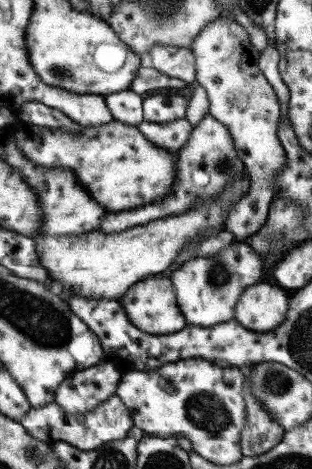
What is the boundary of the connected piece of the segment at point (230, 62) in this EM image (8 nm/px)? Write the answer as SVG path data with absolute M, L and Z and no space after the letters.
M219 17L209 21L193 39L190 50L194 56L194 80L202 86L208 98L208 114L223 123L229 131L236 156L245 166L250 180L248 191L232 204L223 226L223 229L234 234L236 242L240 242L255 234L264 223L268 206L274 198L274 178L285 165L285 151L277 136L279 104L272 86L258 69L259 52L250 45L245 29L237 22Z

